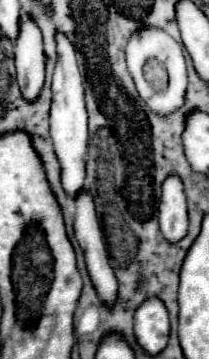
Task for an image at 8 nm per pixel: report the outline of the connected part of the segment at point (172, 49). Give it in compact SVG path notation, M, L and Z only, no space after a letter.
M160 27L138 29L136 33L132 33L126 45L126 63L140 97L152 111L164 115L176 111L184 103L184 91L186 91L184 49L178 41L174 41L172 35L164 33Z

